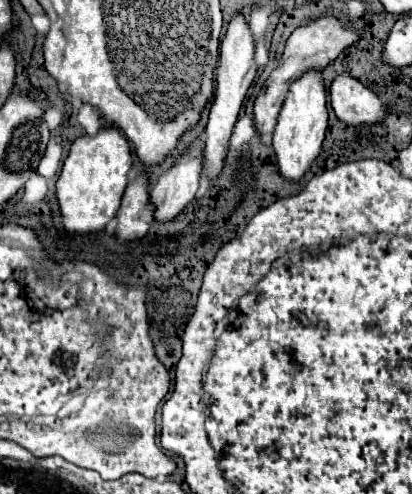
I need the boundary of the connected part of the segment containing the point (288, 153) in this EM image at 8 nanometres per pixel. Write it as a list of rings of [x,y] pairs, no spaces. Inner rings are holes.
[[[308,71],[290,85],[272,139],[272,147],[278,159],[278,169],[286,181],[298,183],[306,175],[306,171],[320,153],[326,127],[328,127],[328,109],[326,109],[326,91],[322,83],[322,75],[318,71]]]

